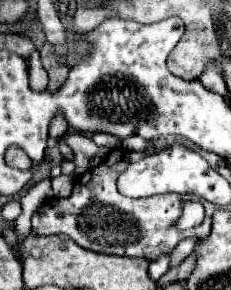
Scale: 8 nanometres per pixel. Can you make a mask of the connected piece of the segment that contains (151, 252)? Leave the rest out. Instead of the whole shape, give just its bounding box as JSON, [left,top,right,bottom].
[32,147,210,261]

